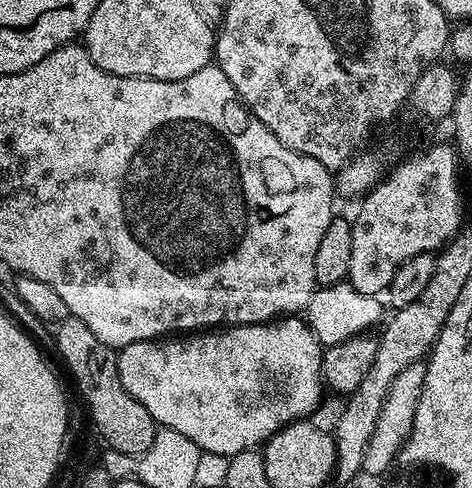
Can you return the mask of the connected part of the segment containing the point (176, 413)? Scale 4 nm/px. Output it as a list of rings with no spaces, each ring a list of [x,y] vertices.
[[[280,316],[270,322],[255,322],[252,326],[228,326],[216,328],[211,332],[192,332],[187,336],[172,336],[167,340],[153,340],[130,344],[119,351],[116,363],[122,384],[146,412],[156,421],[157,427],[182,432],[186,440],[194,440],[194,444],[202,452],[218,452],[219,454],[234,455],[243,450],[255,450],[263,447],[268,439],[273,438],[278,431],[289,422],[298,422],[309,417],[308,414],[320,402],[320,393],[325,393],[326,387],[321,379],[322,356],[324,350],[316,333],[309,328],[307,321],[300,316]]]

